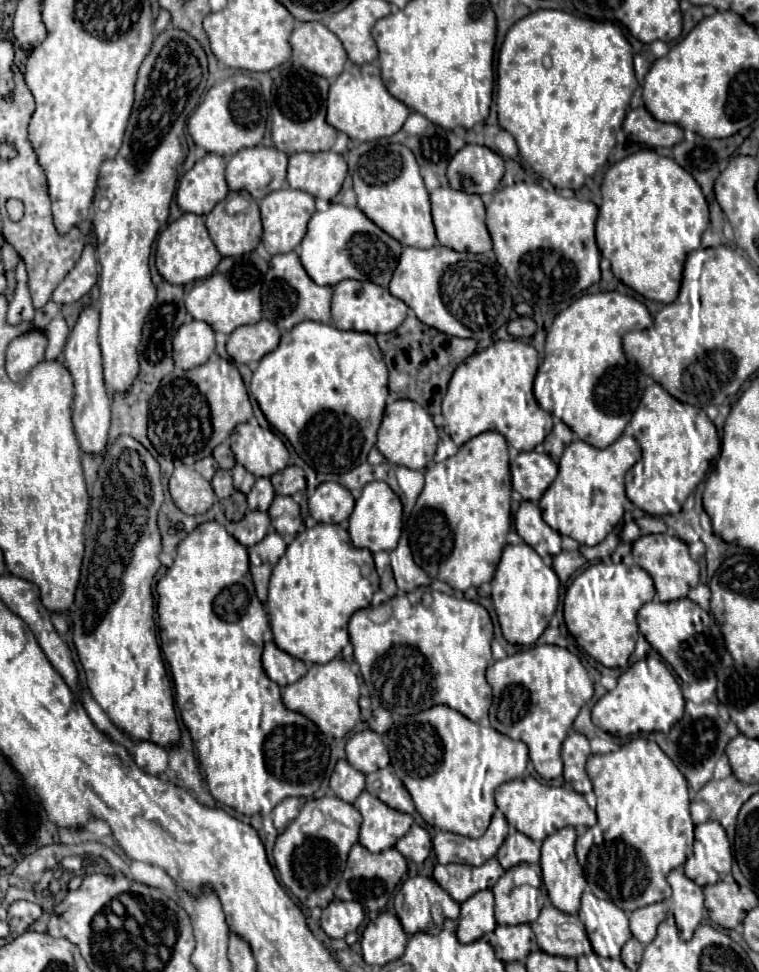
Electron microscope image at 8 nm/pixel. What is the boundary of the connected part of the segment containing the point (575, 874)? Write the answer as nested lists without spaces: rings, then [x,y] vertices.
[[[567,826],[567,828],[561,828],[555,834],[547,836],[543,840],[543,846],[541,846],[541,862],[539,864],[543,870],[543,884],[549,892],[553,906],[565,914],[577,914],[579,900],[581,900],[581,894],[585,890],[585,884],[587,884],[583,870],[575,858],[575,838],[577,838],[575,828]]]

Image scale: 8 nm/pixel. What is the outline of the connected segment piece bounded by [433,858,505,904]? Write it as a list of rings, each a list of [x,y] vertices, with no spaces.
[[[495,858],[487,860],[481,866],[467,866],[467,864],[437,864],[433,870],[435,882],[455,900],[465,902],[479,890],[489,890],[495,882],[505,874]]]

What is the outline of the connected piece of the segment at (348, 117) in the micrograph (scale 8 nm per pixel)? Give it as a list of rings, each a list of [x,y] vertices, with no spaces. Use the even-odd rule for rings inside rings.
[[[347,62],[343,74],[331,82],[329,100],[327,100],[327,122],[347,134],[351,140],[371,142],[377,138],[393,136],[401,130],[403,122],[409,116],[409,108],[403,106],[397,98],[391,98],[381,80],[381,70],[375,64],[355,66]]]

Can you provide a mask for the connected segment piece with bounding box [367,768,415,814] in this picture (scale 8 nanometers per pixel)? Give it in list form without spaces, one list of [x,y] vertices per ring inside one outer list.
[[[391,768],[377,770],[367,776],[367,792],[375,794],[381,802],[385,802],[389,808],[403,812],[403,814],[415,814],[415,806],[411,802],[411,796],[407,794],[403,782],[393,774]]]

